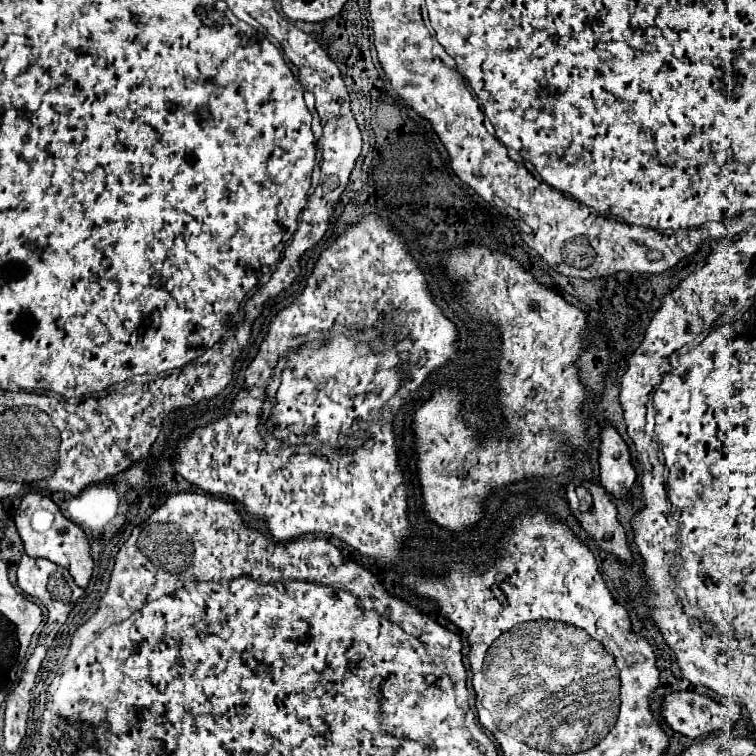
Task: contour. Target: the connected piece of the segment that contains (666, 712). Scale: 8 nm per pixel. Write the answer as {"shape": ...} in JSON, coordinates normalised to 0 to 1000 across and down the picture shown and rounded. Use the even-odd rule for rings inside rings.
{"shape":[[[888,915],[877,921],[874,931],[874,947],[882,952],[882,958],[911,976],[927,976],[938,972],[938,968],[948,966],[967,967],[974,954],[979,950],[979,935],[971,929],[962,929],[963,935],[938,923],[927,921],[922,915]]]}

